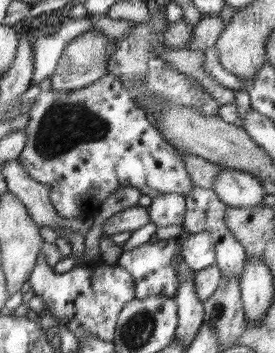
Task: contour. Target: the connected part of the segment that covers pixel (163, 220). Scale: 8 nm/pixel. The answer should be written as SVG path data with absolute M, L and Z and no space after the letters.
M160 195L147 208L150 223L156 227L181 226L186 215L185 197L181 195Z

